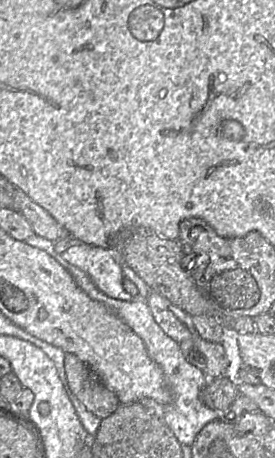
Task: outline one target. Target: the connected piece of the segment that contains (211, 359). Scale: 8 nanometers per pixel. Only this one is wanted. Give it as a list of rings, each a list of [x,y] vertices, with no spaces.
[[[197,336],[184,340],[179,345],[185,359],[209,379],[231,372],[222,343],[212,343]]]

